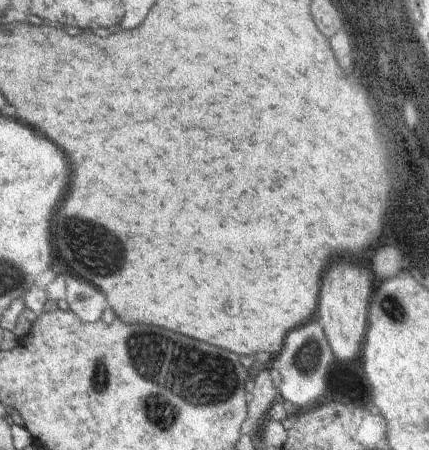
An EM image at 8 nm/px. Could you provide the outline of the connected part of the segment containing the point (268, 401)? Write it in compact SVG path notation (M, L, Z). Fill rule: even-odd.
M269 370L258 372L258 376L254 379L255 389L252 392L250 401L250 412L253 413L250 428L256 428L257 425L263 424L262 414L268 411L272 404L279 400L279 390L274 387L270 377Z

